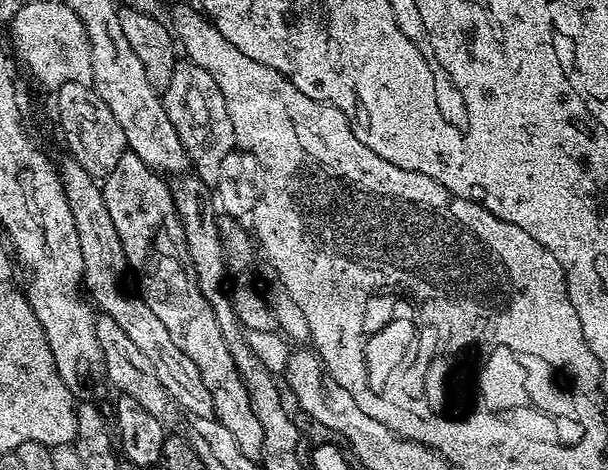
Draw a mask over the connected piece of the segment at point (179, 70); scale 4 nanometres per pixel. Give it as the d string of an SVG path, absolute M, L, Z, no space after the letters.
M178 61L174 64L170 87L161 92L161 96L168 121L172 121L172 125L176 125L176 133L180 133L193 174L204 181L204 185L217 188L220 161L224 161L224 157L228 157L228 153L236 147L232 117L228 117L228 105L224 105L220 85L212 81L212 73L208 73L208 69L200 69L200 65L189 61Z

